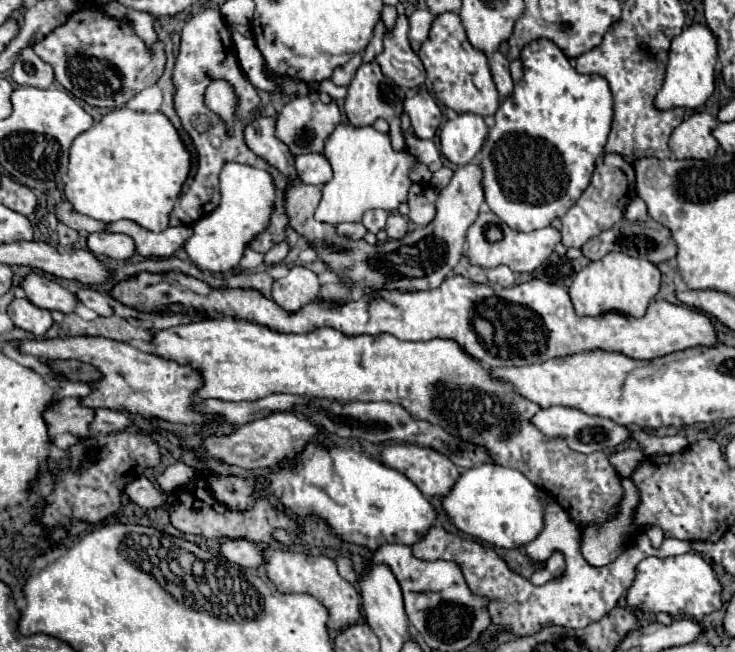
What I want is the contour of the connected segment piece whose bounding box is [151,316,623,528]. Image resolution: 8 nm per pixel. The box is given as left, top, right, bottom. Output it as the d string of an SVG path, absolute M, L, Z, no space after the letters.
M215 316L215 318L203 318L203 320L195 320L195 322L189 322L189 324L179 324L179 326L173 326L173 328L167 328L167 330L161 330L157 332L157 336L153 336L151 344L155 346L155 354L159 354L161 358L167 358L167 360L175 360L177 364L189 364L193 370L197 370L201 374L201 388L195 392L197 398L219 398L219 400L233 400L233 402L239 402L239 400L259 400L263 396L269 396L269 394L297 394L297 396L309 396L309 398L333 398L333 400L341 400L341 402L351 402L351 400L363 400L363 402L395 402L395 404L401 404L405 406L413 416L421 418L421 420L429 420L431 424L441 424L445 430L449 430L451 434L455 436L461 436L463 440L469 440L473 444L479 444L479 446L485 446L487 452L491 454L493 462L501 464L501 466L509 466L509 468L515 468L519 472L523 472L535 486L547 490L549 494L555 496L555 500L569 512L569 516L583 528L587 524L593 524L593 522L603 522L607 520L609 516L615 514L615 506L617 502L621 500L623 496L623 488L619 484L619 474L613 470L613 466L609 464L607 460L607 454L605 452L593 452L593 454L581 454L581 452L573 452L565 440L561 438L545 438L533 424L531 424L531 416L539 410L537 404L525 400L523 396L515 394L513 388L505 382L497 382L489 376L487 368L483 368L475 358L471 358L469 354L463 352L463 348L453 342L453 340L429 340L429 342L403 342L391 334L379 334L379 336L345 336L341 332L337 332L335 328L317 328L313 332L307 332L307 334L283 334L283 332L275 332L275 330L269 330L267 326L261 326L261 324L255 324L255 322L249 322L249 320L235 320L235 318L229 318L229 316Z

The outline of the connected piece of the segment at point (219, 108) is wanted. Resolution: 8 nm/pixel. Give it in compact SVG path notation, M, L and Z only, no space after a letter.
M225 80L211 82L205 92L205 104L209 110L213 110L215 114L219 114L225 120L227 130L231 132L233 118L235 118L233 114L235 114L235 106L237 106L237 98L233 94L233 88Z

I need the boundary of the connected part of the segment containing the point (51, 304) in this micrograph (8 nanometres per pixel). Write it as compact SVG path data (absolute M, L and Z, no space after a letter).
M27 274L21 282L21 288L25 290L25 298L39 308L45 310L59 310L59 312L73 312L77 298L73 292L61 288L57 282L41 276L41 274Z

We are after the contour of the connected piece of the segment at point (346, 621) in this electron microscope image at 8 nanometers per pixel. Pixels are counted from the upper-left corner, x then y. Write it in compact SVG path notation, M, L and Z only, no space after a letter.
M261 548L261 554L265 558L263 568L273 582L273 586L283 594L311 594L317 598L327 610L329 610L329 630L341 632L349 626L353 626L361 618L361 596L355 590L351 582L339 576L337 564L325 556L307 556L301 552L291 552L283 548Z

